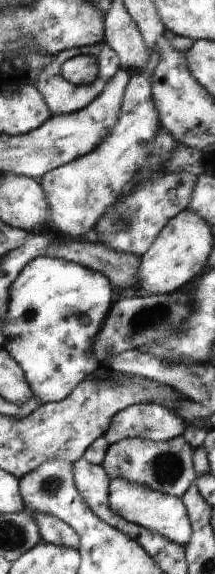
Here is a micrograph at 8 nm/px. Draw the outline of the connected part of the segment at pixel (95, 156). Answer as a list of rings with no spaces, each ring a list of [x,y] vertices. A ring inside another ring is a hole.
[[[135,73],[124,92],[120,120],[112,133],[92,153],[52,170],[39,180],[52,206],[48,230],[57,230],[74,239],[90,234],[98,221],[119,203],[124,189],[148,164],[153,142],[160,136],[162,119],[152,94],[152,75]]]

